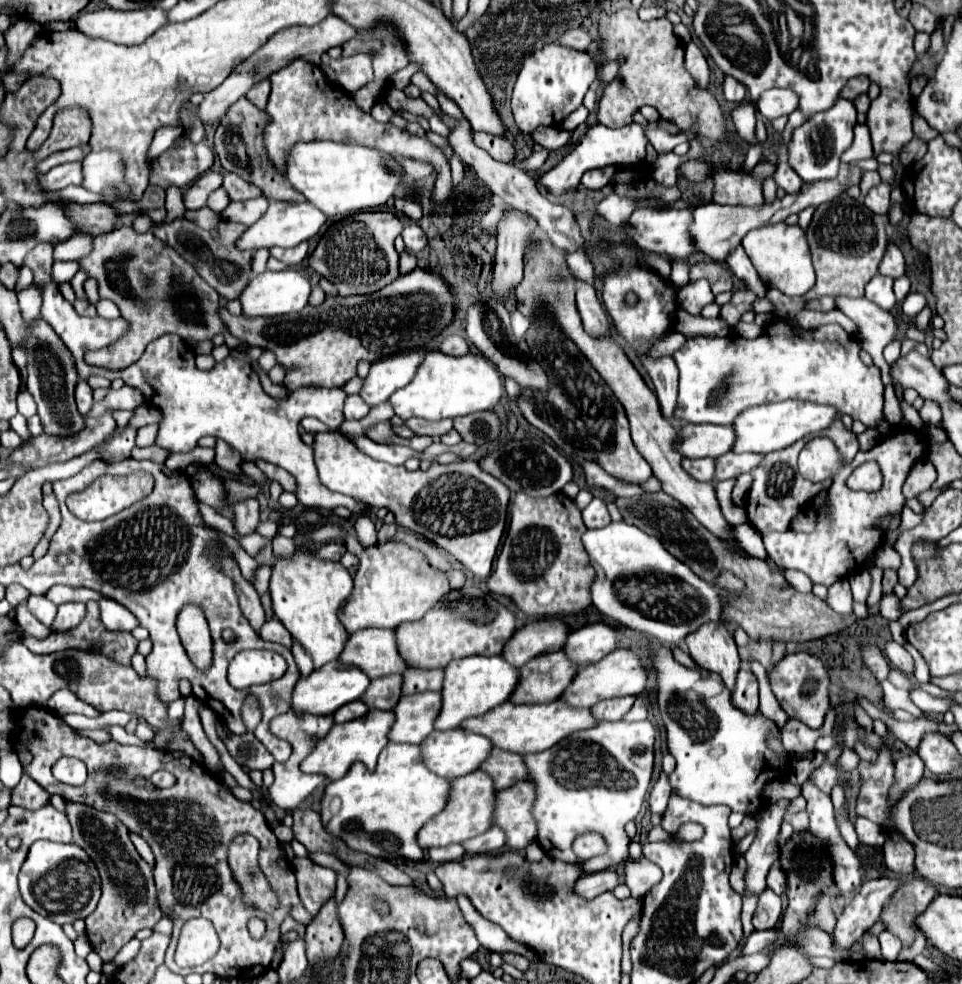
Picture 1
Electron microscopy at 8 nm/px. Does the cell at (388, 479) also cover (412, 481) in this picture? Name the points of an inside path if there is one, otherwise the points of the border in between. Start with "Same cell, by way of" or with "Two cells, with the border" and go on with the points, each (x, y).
Same cell, by way of (400, 482)

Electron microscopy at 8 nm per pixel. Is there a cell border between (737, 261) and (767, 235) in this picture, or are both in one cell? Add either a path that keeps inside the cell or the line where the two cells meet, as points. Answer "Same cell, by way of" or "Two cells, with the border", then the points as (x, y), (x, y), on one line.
Two cells, with the border (741, 245), (743, 251), (748, 255), (750, 262), (754, 265), (756, 272), (758, 272), (758, 276), (760, 276), (762, 282), (769, 289)

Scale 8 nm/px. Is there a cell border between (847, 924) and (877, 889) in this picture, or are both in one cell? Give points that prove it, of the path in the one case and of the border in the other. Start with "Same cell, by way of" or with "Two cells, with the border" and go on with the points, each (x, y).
Same cell, by way of (872, 917)

